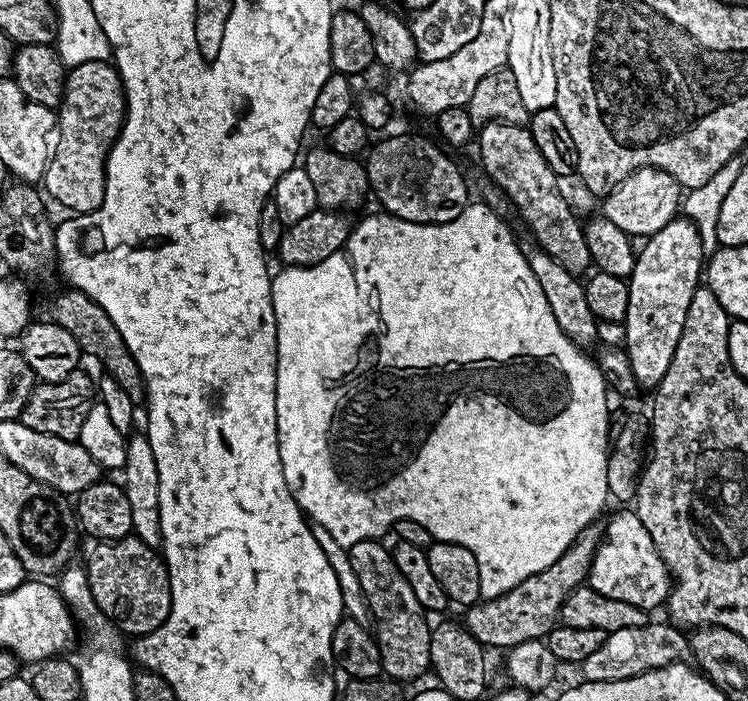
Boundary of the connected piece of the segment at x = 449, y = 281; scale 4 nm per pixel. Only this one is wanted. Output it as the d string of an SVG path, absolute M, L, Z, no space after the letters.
M470 202L464 207L462 214L458 214L458 218L441 224L419 224L397 216L379 215L366 217L357 228L355 225L349 231L348 241L334 254L330 254L326 262L318 262L314 266L305 268L284 266L279 269L280 273L277 271L273 275L272 305L276 319L276 421L278 422L276 433L282 458L282 474L286 478L286 486L291 490L305 517L329 531L330 538L334 538L334 542L338 542L343 548L349 549L353 544L363 540L380 540L387 532L391 533L400 520L418 522L418 526L426 526L433 541L441 540L466 546L466 550L470 550L474 558L478 558L478 578L482 578L481 597L485 600L496 600L502 594L514 590L518 582L526 582L526 578L546 570L546 566L554 566L554 562L558 562L558 558L562 558L564 551L576 541L580 531L597 519L596 515L603 510L604 503L609 502L606 470L610 451L608 438L610 389L605 383L597 361L592 356L588 357L589 353L585 349L570 342L566 334L562 334L562 326L558 326L558 321L554 319L554 313L550 311L550 305L546 302L546 294L542 294L542 286L538 286L538 278L534 278L534 270L530 270L526 258L520 252L517 237L512 237L512 232L508 229L508 224L504 221L505 217L501 213L483 202L477 202L477 204Z

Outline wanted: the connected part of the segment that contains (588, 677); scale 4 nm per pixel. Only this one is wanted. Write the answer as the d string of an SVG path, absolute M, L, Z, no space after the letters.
M645 622L642 626L630 626L626 630L614 630L605 635L602 646L590 654L578 665L583 679L587 682L618 682L622 678L637 676L649 672L651 668L661 668L667 664L683 661L689 655L688 636L671 622L652 624Z

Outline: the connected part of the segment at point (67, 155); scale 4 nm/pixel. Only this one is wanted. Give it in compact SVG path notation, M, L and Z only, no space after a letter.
M108 60L82 62L68 68L64 77L64 98L58 109L58 135L54 140L52 156L48 159L48 168L44 171L42 188L49 197L53 196L58 203L72 214L93 212L102 206L104 201L104 167L110 150L124 125L124 87L116 72L115 63Z

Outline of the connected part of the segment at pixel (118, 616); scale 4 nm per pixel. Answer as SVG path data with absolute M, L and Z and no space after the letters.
M135 534L123 536L121 540L111 542L96 542L88 552L88 564L86 571L90 590L94 594L94 602L100 611L121 633L129 632L132 638L144 636L156 628L160 628L166 622L172 605L172 587L168 577L168 566L158 555L157 549L142 542Z

